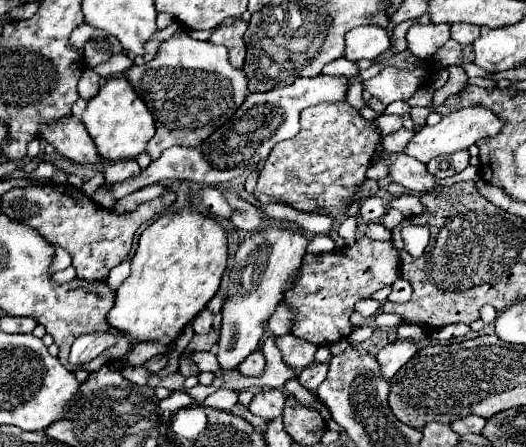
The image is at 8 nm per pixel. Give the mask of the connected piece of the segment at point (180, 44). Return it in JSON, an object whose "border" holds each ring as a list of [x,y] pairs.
{"border":[[[178,31],[168,41],[162,41],[152,61],[144,65],[132,65],[130,69],[126,69],[124,77],[130,81],[130,85],[140,95],[140,99],[148,105],[154,117],[156,135],[146,145],[146,153],[150,155],[152,161],[158,159],[162,151],[166,151],[168,147],[178,145],[178,147],[194,149],[200,143],[204,143],[220,125],[224,125],[236,113],[236,109],[242,105],[242,101],[248,95],[244,73],[228,63],[226,49],[210,41],[196,41],[186,31]]]}

